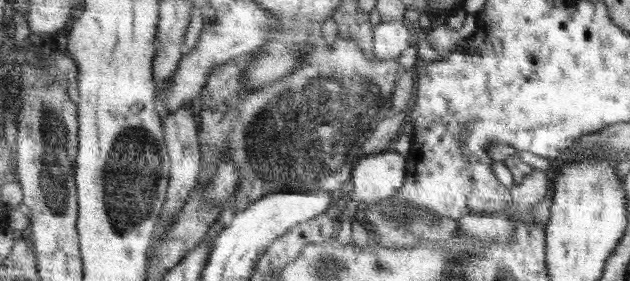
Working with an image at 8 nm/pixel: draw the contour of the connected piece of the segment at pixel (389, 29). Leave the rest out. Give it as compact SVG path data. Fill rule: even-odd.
M404 20L376 24L372 42L374 60L396 60L406 48L410 48L410 34L404 28Z

